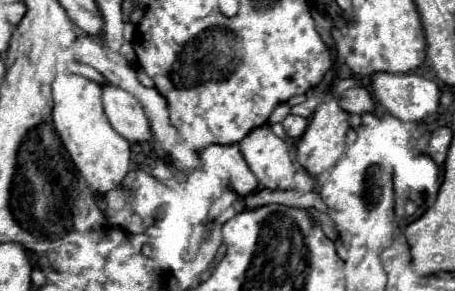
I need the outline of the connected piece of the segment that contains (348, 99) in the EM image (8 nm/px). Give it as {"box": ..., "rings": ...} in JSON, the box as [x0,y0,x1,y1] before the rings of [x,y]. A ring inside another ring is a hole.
{"box":[339,86,373,114],"rings":[[[365,86],[345,90],[339,98],[339,104],[343,110],[347,110],[347,114],[363,114],[373,110],[373,98]]]}

